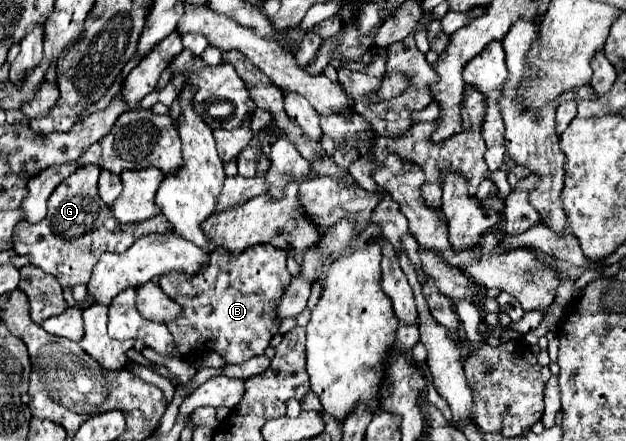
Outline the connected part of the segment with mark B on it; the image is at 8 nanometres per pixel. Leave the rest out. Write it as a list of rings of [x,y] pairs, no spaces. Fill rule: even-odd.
[[[254,245],[248,247],[238,257],[232,257],[226,251],[216,251],[210,255],[208,265],[196,273],[196,275],[184,275],[184,273],[168,273],[160,279],[160,287],[168,297],[172,297],[184,313],[176,317],[176,321],[168,321],[166,327],[172,333],[172,341],[176,345],[176,357],[186,355],[200,355],[206,351],[218,353],[226,363],[240,363],[248,357],[262,355],[266,347],[270,345],[272,337],[278,333],[280,319],[278,319],[278,303],[290,285],[290,273],[286,269],[286,257],[282,249],[276,249],[274,245]]]

